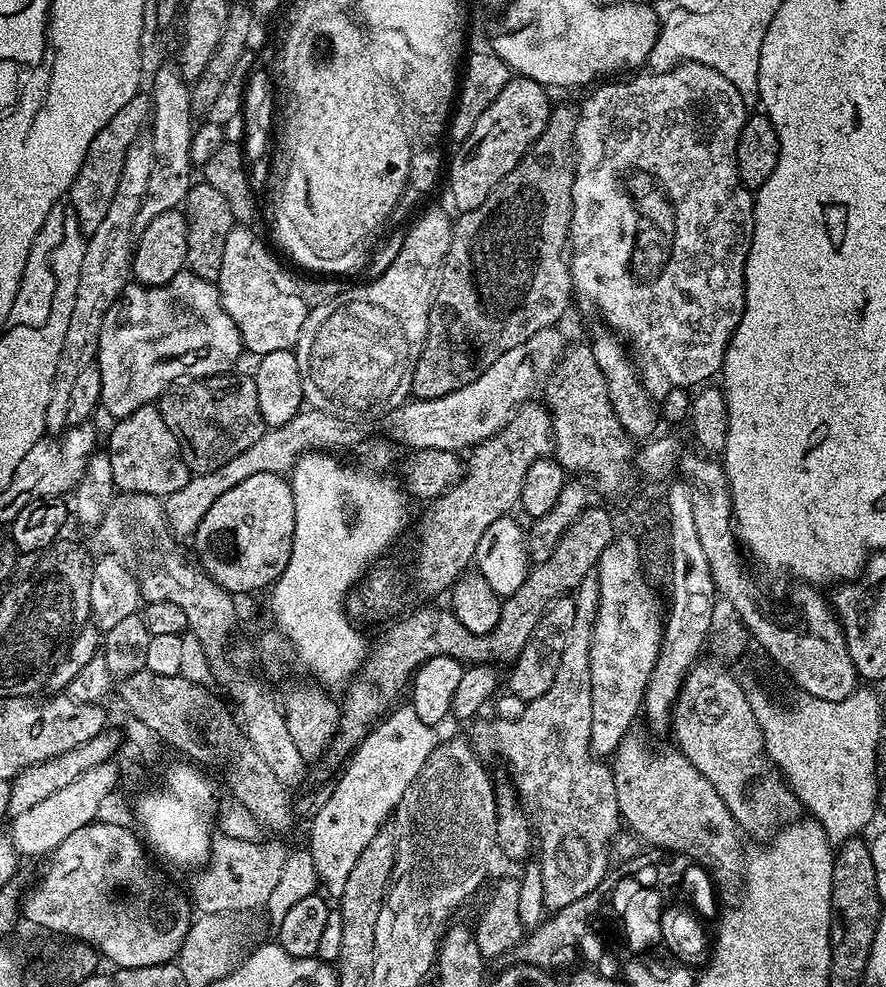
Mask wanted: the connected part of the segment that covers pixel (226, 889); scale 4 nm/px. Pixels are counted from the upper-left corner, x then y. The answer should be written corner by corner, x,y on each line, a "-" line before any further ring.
223,832
217,833
213,837
205,868
196,874
198,876
190,891
195,909
202,914
237,914
238,911
265,907
271,891
282,878
290,851
278,840
281,839
268,838
254,843
230,838

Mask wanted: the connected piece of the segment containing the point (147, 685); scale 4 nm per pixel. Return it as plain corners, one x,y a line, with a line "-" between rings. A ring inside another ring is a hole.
147,670
135,672
119,681
118,692
120,688
120,696
124,699
125,706
129,708
128,712
131,717
150,726
151,730
157,732
165,745
173,744
174,747
188,755
185,757
196,762
205,760
210,764
214,760
228,760
228,768
232,771
228,776
228,784
232,787
231,799
240,803
246,810
250,810
250,814
258,821
265,833
282,834
278,832
290,831
292,828
293,793
285,788
282,782
278,782
278,778
274,778
274,770
270,770
270,766
266,766
266,761
262,759
260,751
248,741
233,709
227,703
224,705
210,689
203,688
202,685
195,684
194,681
187,680
186,677
187,675
184,674
178,676
154,674

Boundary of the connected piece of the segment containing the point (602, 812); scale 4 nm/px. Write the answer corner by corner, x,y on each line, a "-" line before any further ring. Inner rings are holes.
588,575
584,581
575,588
574,599
576,609
574,610
574,627
570,630
570,638
566,638
566,650
562,653
562,663
558,666
558,674
554,674
554,682
550,686
550,690
546,690
546,694
542,694
542,698
534,698
527,701
522,710
522,714
518,714
518,718
513,720
501,720
494,718
492,720
484,720
478,718
471,723
470,734
468,734
469,743
484,758
492,754
502,756
512,773
512,781
519,789
519,795
529,800
534,807
540,811
540,832
538,828
538,852
540,848
540,856
538,863
541,866
542,886
544,887
544,907
548,910
557,910
564,906
570,905
586,894
590,894
592,890
598,887
605,875
610,872
608,866
608,856
610,857
610,845
613,843
614,837
621,831
622,821
620,819
620,811
618,810
618,794
614,790
614,780
612,778
612,769
603,759
597,758
592,751
592,735
590,734
590,722
592,721
592,695
590,694
590,638
592,637
592,624
596,621
598,614
598,582
595,575

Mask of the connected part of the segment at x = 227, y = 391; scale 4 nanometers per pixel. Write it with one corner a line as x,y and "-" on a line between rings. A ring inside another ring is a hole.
221,374
184,382
165,392
158,401
162,418
166,426
170,426
170,434
178,438
189,473
202,475
218,470
254,445
266,431
262,410
258,410
255,379
243,380
236,375

